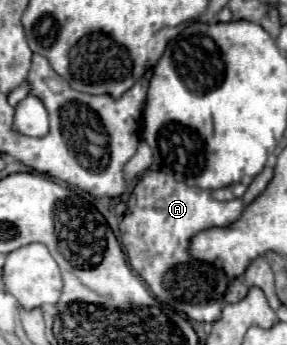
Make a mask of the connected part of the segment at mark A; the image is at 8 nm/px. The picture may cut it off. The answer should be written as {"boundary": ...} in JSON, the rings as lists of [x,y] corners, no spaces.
{"boundary":[[[147,170],[137,182],[127,204],[129,210],[119,224],[127,258],[129,262],[133,258],[131,266],[143,276],[157,300],[183,312],[187,318],[201,322],[217,322],[221,318],[229,278],[221,268],[195,260],[189,254],[191,238],[209,228],[229,226],[239,220],[243,212],[243,202],[239,198],[217,202],[209,196],[207,190],[193,190],[165,172]]]}

